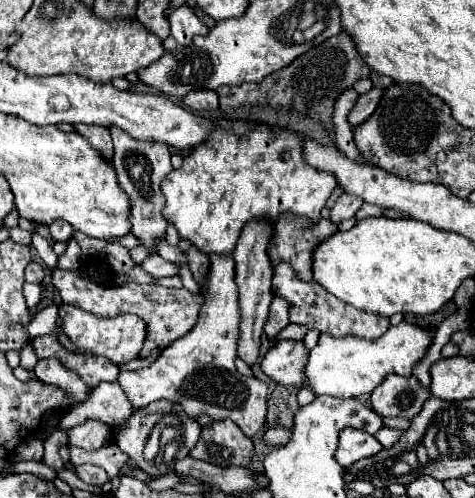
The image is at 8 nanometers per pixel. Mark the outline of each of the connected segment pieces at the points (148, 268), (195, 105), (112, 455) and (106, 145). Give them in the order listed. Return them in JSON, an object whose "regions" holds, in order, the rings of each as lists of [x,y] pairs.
{"regions":[[[[147,257],[141,267],[145,269],[145,273],[149,273],[151,277],[171,277],[177,275],[177,265],[165,261],[163,257]]],[[[199,89],[199,91],[193,91],[193,93],[187,93],[183,103],[193,109],[193,111],[215,111],[219,109],[219,97],[215,91],[209,91],[209,89]]],[[[115,443],[105,445],[101,449],[95,449],[95,451],[85,451],[79,447],[71,447],[69,451],[71,451],[71,463],[73,465],[81,465],[81,463],[99,465],[107,471],[109,479],[117,477],[119,469],[129,461],[129,457],[125,457],[125,453],[121,453],[121,449]]],[[[75,125],[75,127],[77,127],[77,133],[83,135],[105,161],[111,161],[113,143],[111,143],[111,133],[109,131],[97,129],[97,125]]]]}

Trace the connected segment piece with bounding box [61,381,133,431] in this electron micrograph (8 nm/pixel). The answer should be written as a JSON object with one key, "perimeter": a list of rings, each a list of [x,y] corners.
{"perimeter":[[[101,381],[91,395],[85,399],[85,403],[71,407],[63,417],[61,417],[61,429],[71,429],[77,427],[89,419],[101,421],[111,427],[123,425],[133,413],[133,407],[129,405],[129,399],[121,391],[119,383],[113,381]]]}

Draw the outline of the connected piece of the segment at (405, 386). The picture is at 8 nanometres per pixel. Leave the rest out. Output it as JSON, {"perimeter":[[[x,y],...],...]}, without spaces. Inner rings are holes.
{"perimeter":[[[389,375],[371,393],[371,409],[379,417],[403,417],[411,419],[421,411],[421,405],[429,397],[429,389],[421,387],[415,377]]]}

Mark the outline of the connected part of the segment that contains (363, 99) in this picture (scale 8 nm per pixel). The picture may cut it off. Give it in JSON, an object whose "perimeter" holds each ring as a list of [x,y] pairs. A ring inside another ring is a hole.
{"perimeter":[[[373,87],[369,93],[359,95],[355,107],[353,107],[351,113],[349,113],[349,125],[351,125],[351,127],[357,127],[357,125],[361,125],[363,121],[367,121],[367,119],[371,117],[371,113],[375,111],[375,107],[377,107],[377,103],[379,103],[379,99],[381,99],[381,93],[383,93],[381,89]]]}

